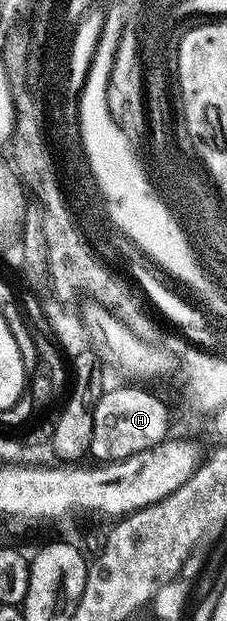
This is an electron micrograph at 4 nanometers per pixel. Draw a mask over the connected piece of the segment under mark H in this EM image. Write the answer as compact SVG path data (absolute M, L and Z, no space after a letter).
M108 388L97 403L93 415L93 443L90 451L90 456L96 457L96 462L124 461L168 440L167 424L171 421L167 414L168 402L146 388L127 388L131 389Z

